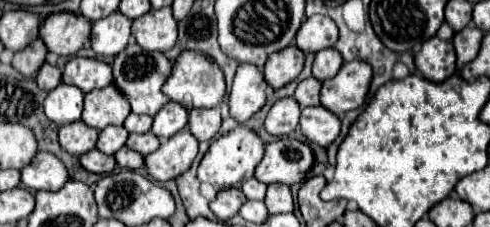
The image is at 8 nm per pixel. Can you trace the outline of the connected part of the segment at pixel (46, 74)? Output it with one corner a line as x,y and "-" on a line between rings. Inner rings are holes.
45,62
37,74
37,84
49,92
49,90
57,88
59,82
61,82
61,70
57,66
51,66

